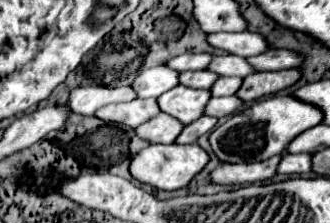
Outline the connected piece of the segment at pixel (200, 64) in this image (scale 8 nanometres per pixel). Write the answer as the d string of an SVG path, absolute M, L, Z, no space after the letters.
M183 53L175 59L171 59L167 65L179 73L187 71L187 69L197 71L197 69L207 69L207 65L213 61L213 57L215 55L211 55L211 53Z

